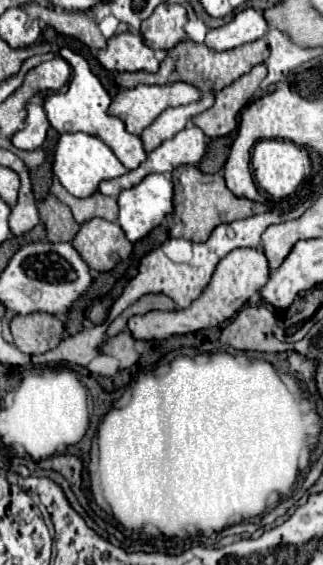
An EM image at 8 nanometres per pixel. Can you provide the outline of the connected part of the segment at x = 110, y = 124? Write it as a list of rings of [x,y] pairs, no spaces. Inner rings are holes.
[[[61,48],[59,56],[69,62],[73,74],[71,74],[71,82],[67,86],[67,92],[63,92],[63,94],[49,94],[43,100],[43,108],[45,108],[49,124],[59,134],[85,132],[89,136],[95,136],[95,138],[103,140],[127,170],[133,170],[135,166],[139,166],[139,162],[143,162],[143,158],[147,158],[147,154],[143,150],[143,144],[141,144],[141,138],[135,136],[135,134],[129,134],[119,118],[107,114],[111,98],[109,98],[107,90],[101,86],[99,78],[93,76],[93,72],[89,70],[87,60],[83,56],[71,52],[69,48]]]

